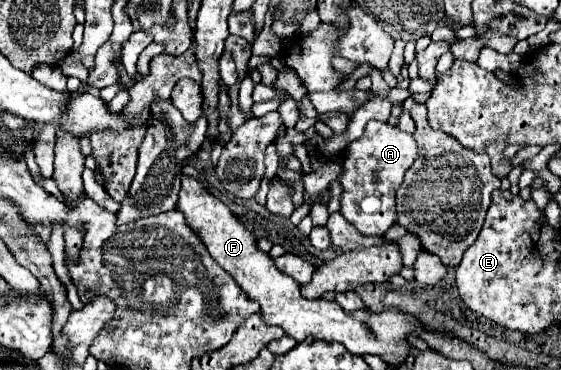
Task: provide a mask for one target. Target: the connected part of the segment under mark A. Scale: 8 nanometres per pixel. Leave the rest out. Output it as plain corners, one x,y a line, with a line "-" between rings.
370,120
364,128
362,138
346,146
340,158
342,176
338,178
338,182
342,184
340,212
360,234
384,236
384,232
396,222
394,196
416,156
418,146
412,134
378,120

